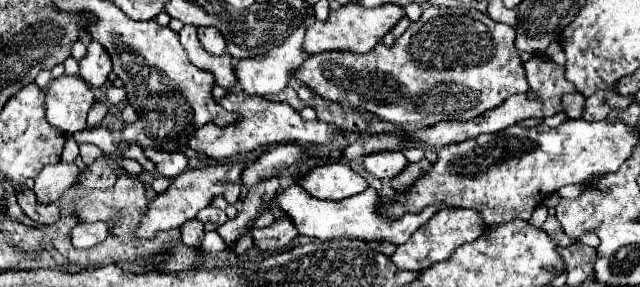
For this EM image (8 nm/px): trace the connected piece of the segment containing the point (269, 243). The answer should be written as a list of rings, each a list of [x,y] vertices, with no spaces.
[[[283,215],[277,221],[273,221],[269,227],[255,231],[253,237],[255,237],[255,245],[261,251],[279,253],[279,251],[285,251],[287,245],[297,239],[297,229],[293,221]]]

